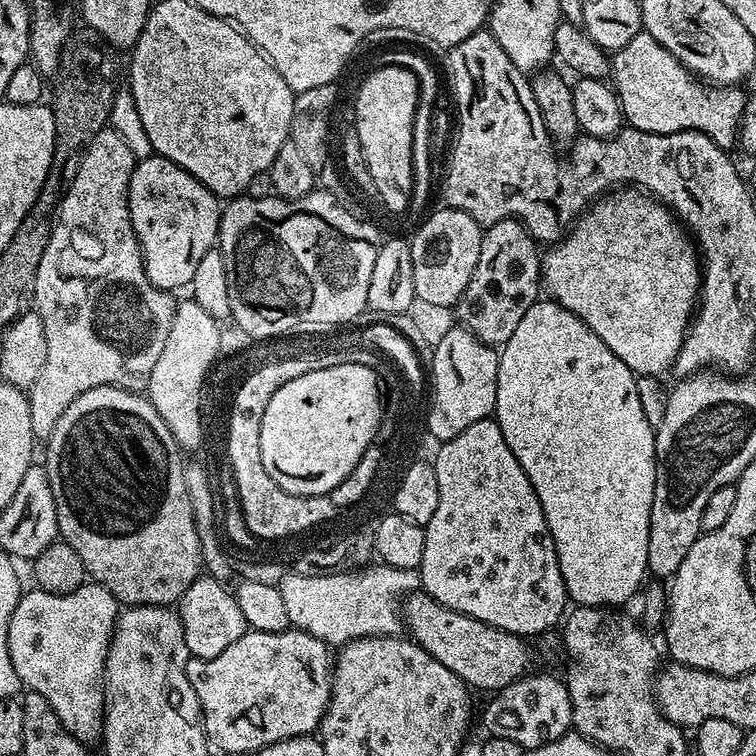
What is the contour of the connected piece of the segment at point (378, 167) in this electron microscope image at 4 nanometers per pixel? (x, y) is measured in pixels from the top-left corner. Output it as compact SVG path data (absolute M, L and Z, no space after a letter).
M391 62L385 64L385 68L374 69L356 92L354 130L358 134L366 166L370 166L370 178L374 178L374 195L384 203L386 211L407 213L412 193L412 139L418 82L410 70Z

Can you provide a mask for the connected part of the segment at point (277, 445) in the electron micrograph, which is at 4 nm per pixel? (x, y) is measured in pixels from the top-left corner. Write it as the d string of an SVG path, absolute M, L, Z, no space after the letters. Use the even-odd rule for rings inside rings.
M338 365L331 366L330 369L310 370L302 374L302 378L288 380L274 398L270 398L270 406L266 406L266 414L262 414L262 430L260 431L260 453L262 454L262 466L266 466L266 474L282 488L294 496L327 496L330 492L336 490L338 482L358 466L362 454L366 454L367 448L376 437L376 431L380 428L382 411L382 384L377 379L376 372L364 365Z

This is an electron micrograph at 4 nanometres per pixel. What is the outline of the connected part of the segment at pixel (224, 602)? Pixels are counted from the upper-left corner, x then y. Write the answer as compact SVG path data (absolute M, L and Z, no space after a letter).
M201 574L182 594L178 602L178 615L182 622L182 634L186 638L189 657L198 660L218 658L222 650L227 650L242 634L249 632L246 614L242 614L235 595L223 580L215 580L214 577Z

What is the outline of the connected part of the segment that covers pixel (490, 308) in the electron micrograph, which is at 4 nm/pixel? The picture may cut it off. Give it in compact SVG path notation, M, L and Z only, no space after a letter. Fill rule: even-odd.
M499 220L487 225L482 232L482 250L478 254L478 266L474 266L474 274L466 285L462 298L455 304L454 313L461 325L476 335L482 342L493 346L503 346L514 334L518 322L522 322L522 314L530 310L542 292L542 252L536 249L538 242L519 220Z

